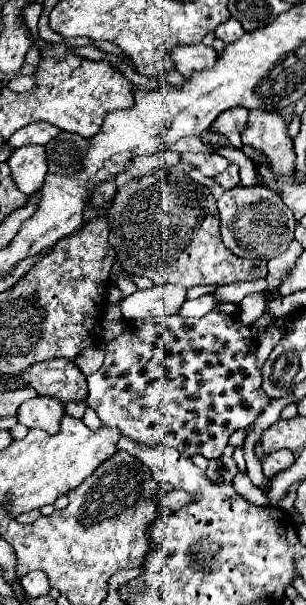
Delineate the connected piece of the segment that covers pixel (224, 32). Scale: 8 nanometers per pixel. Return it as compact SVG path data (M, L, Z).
M232 17L228 21L224 21L222 25L218 25L218 29L214 29L216 37L222 39L224 43L234 43L236 39L240 39L246 31L242 29L242 25L238 21L234 21Z

